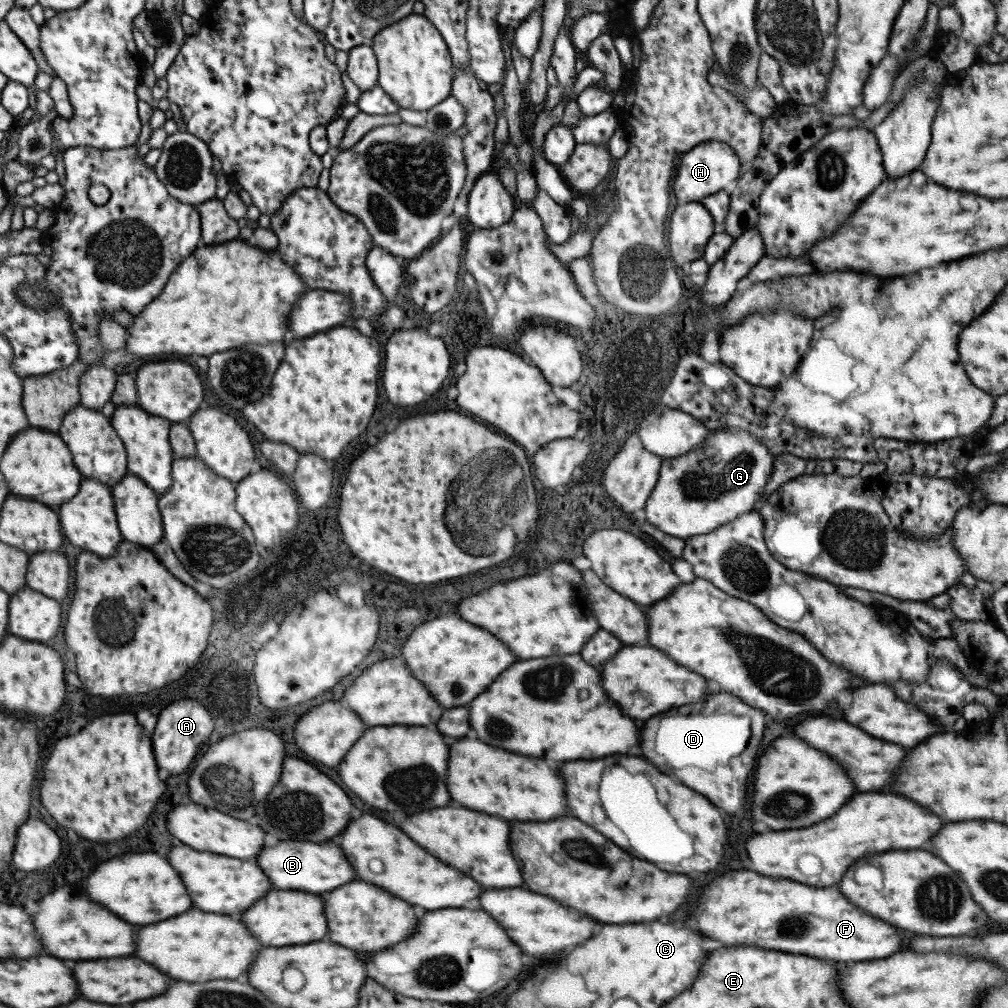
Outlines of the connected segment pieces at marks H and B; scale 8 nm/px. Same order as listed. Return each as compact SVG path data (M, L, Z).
M706 140L684 152L679 157L677 166L673 184L671 184L673 191L671 194L675 196L676 206L685 203L700 203L705 196L732 187L743 169L739 166L739 157L733 149L721 141L714 140Z
M279 842L277 846L263 846L257 854L257 866L265 872L271 886L279 890L299 890L299 892L329 892L341 884L355 878L351 866L343 858L335 844L309 844L309 842Z

